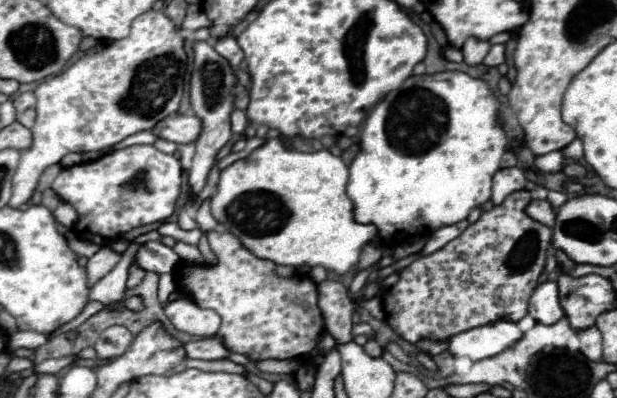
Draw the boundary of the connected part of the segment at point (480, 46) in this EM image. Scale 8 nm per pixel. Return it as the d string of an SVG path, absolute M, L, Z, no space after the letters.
M469 38L469 40L463 44L463 48L461 48L461 50L463 50L463 60L465 60L465 64L469 64L469 66L481 64L483 58L487 56L489 48L491 48L489 42L481 42L481 40L477 40L477 38Z

